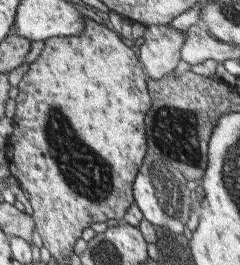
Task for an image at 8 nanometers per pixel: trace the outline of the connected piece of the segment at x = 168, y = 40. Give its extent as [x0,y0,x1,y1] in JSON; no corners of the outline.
[137,24,186,80]

